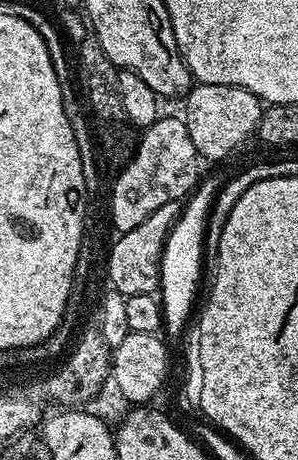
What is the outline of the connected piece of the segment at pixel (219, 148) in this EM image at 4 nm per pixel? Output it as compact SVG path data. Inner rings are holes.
M198 84L191 89L190 93L185 95L184 103L186 102L186 114L184 113L184 121L188 128L188 136L192 136L192 144L196 144L196 152L198 153L199 159L206 160L211 158L212 161L218 162L221 158L226 158L234 149L237 148L241 142L246 142L252 135L257 131L258 122L262 118L262 111L264 109L263 103L254 95L252 92L248 92L244 88L236 88L235 86L229 86L228 84Z

